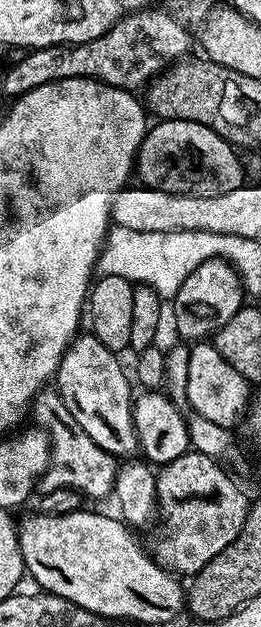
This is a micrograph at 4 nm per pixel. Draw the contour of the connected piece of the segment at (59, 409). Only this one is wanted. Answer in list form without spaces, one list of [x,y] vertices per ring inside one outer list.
[[[45,389],[36,396],[31,408],[31,414],[36,414],[39,430],[48,437],[50,454],[48,465],[38,476],[38,491],[40,495],[54,493],[54,489],[66,489],[79,491],[81,496],[92,499],[109,498],[112,495],[112,486],[116,480],[118,466],[117,456],[103,451],[90,436],[86,429],[74,421],[70,409],[62,401],[59,391]]]

